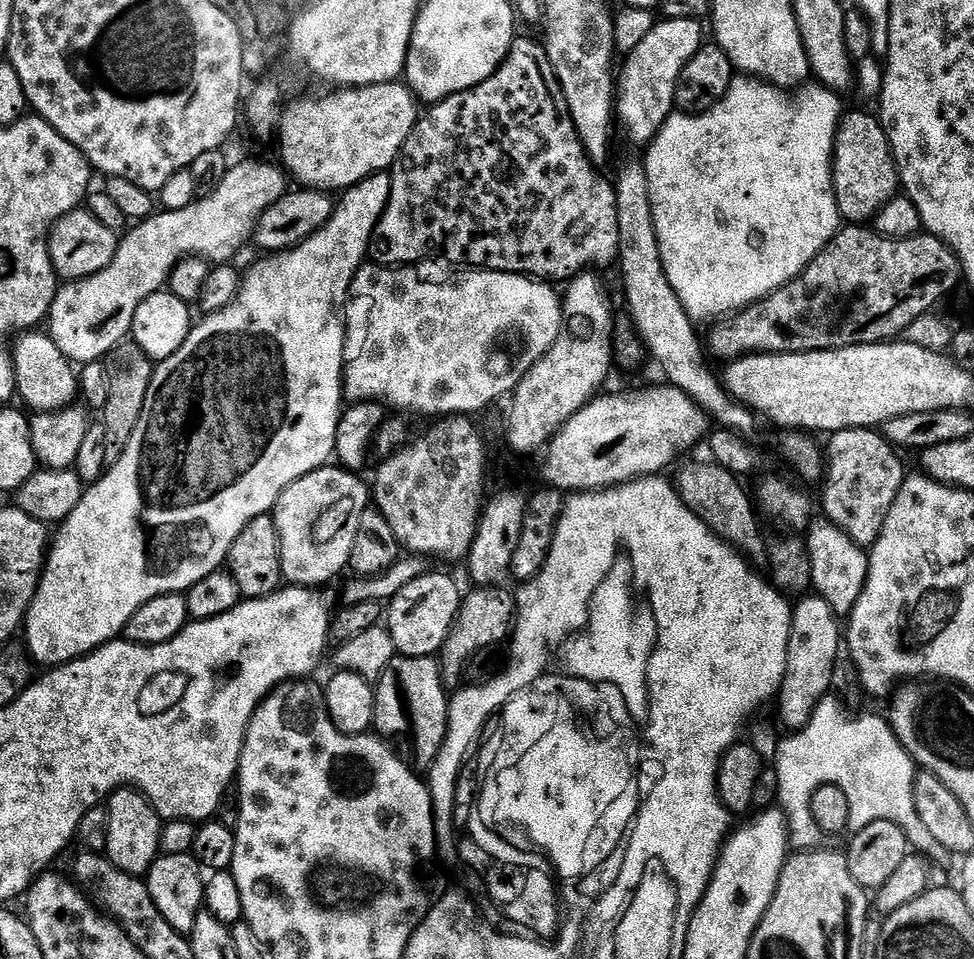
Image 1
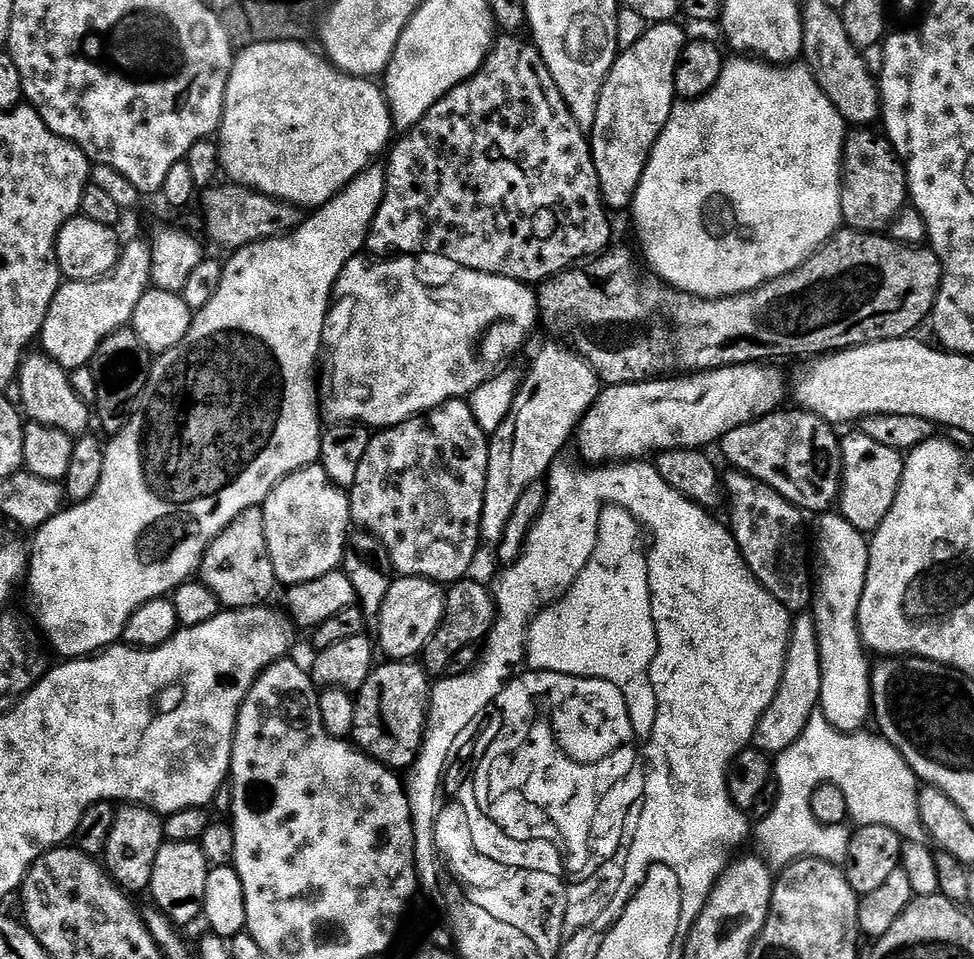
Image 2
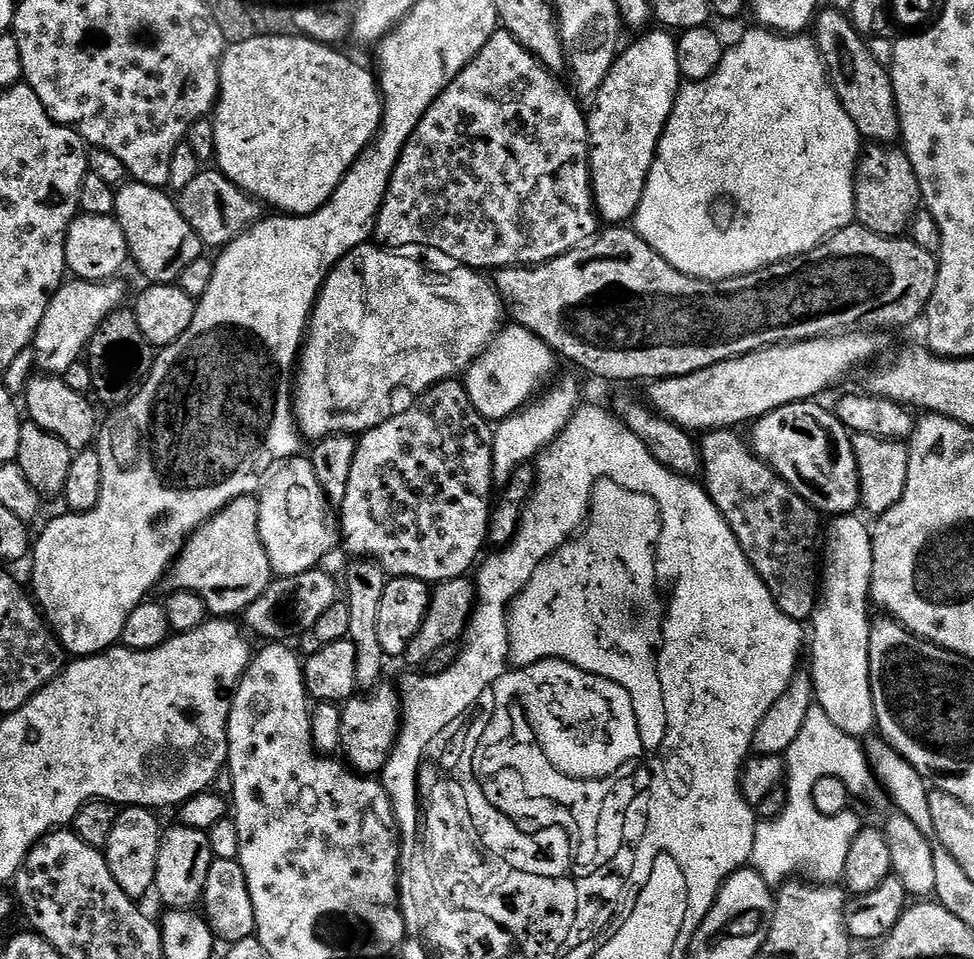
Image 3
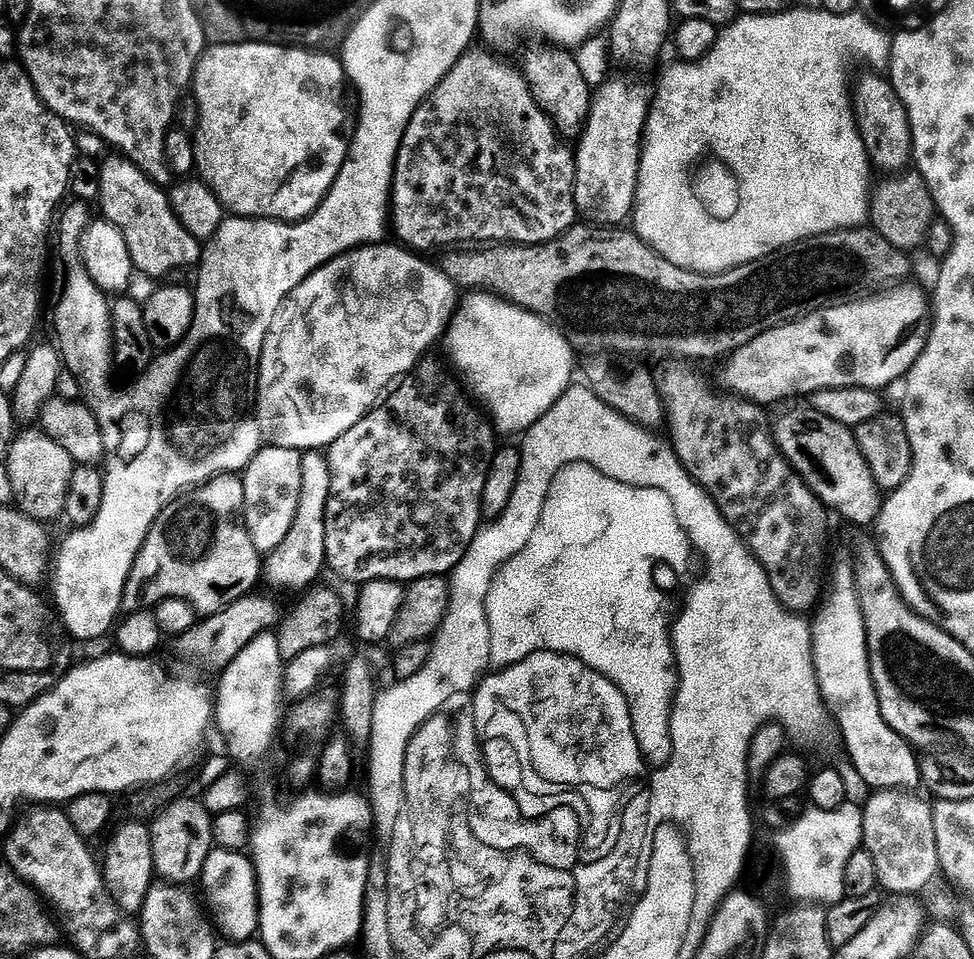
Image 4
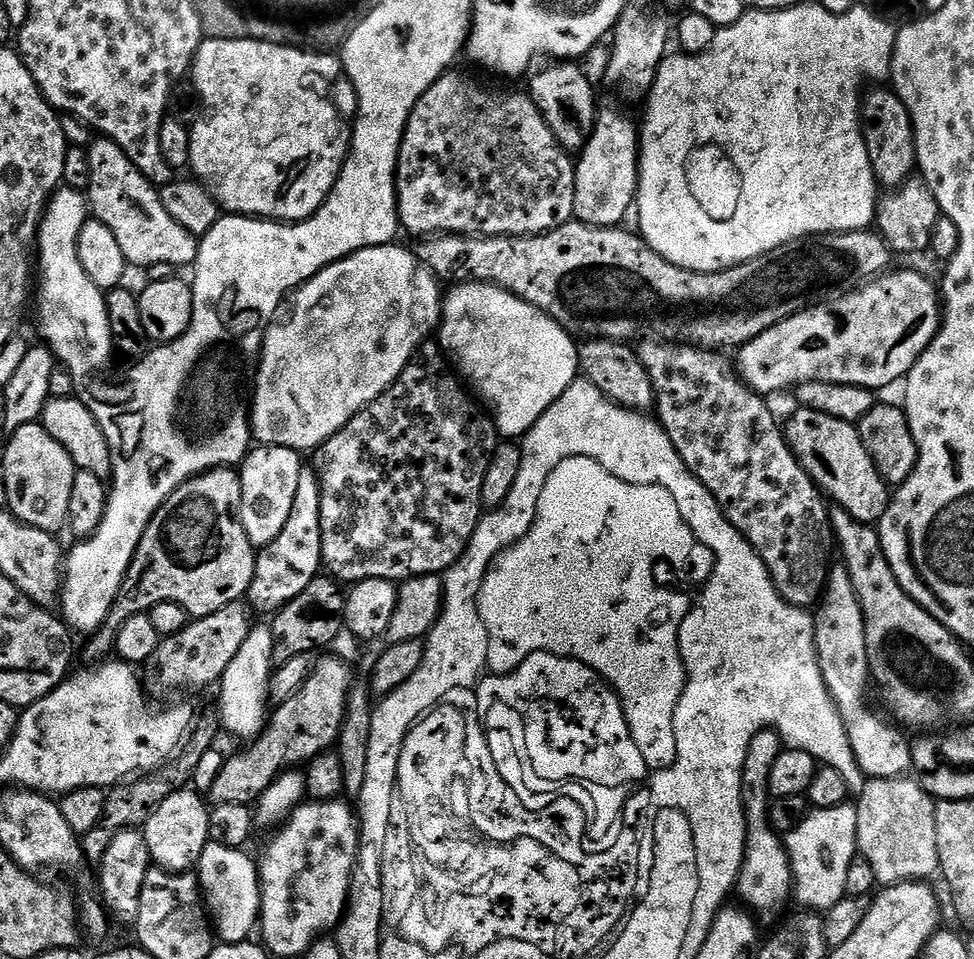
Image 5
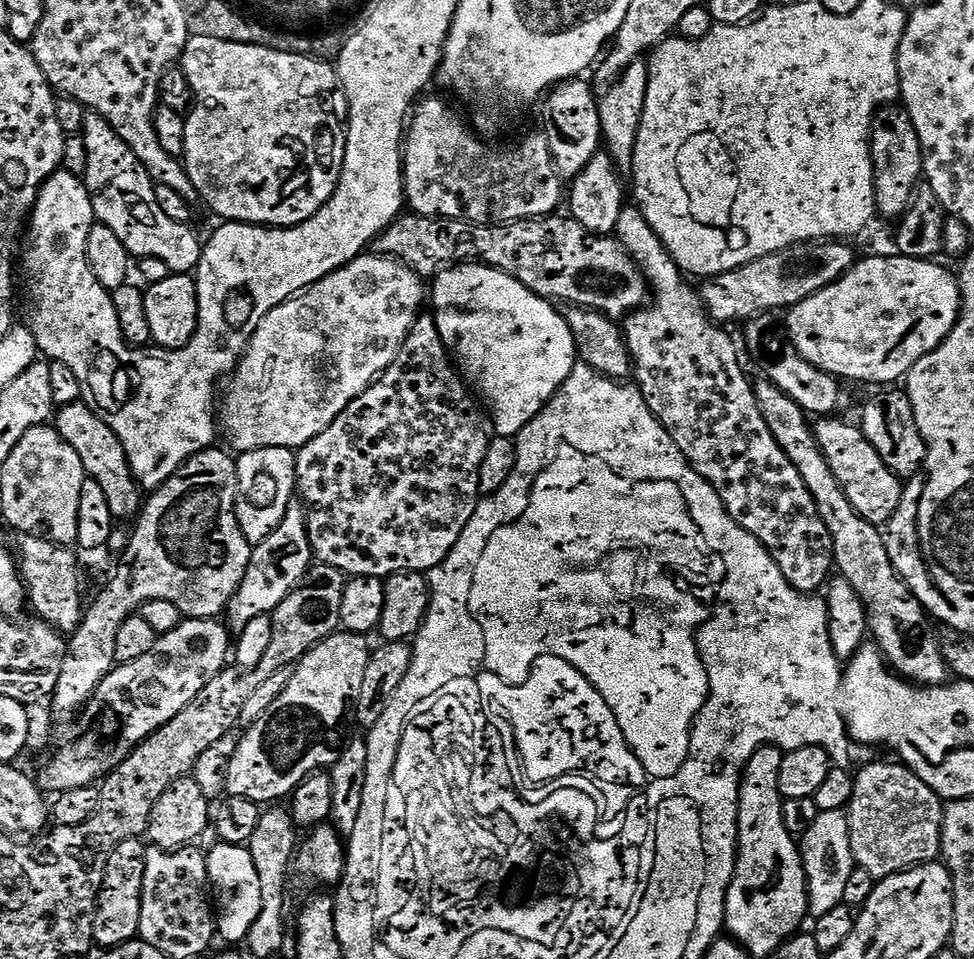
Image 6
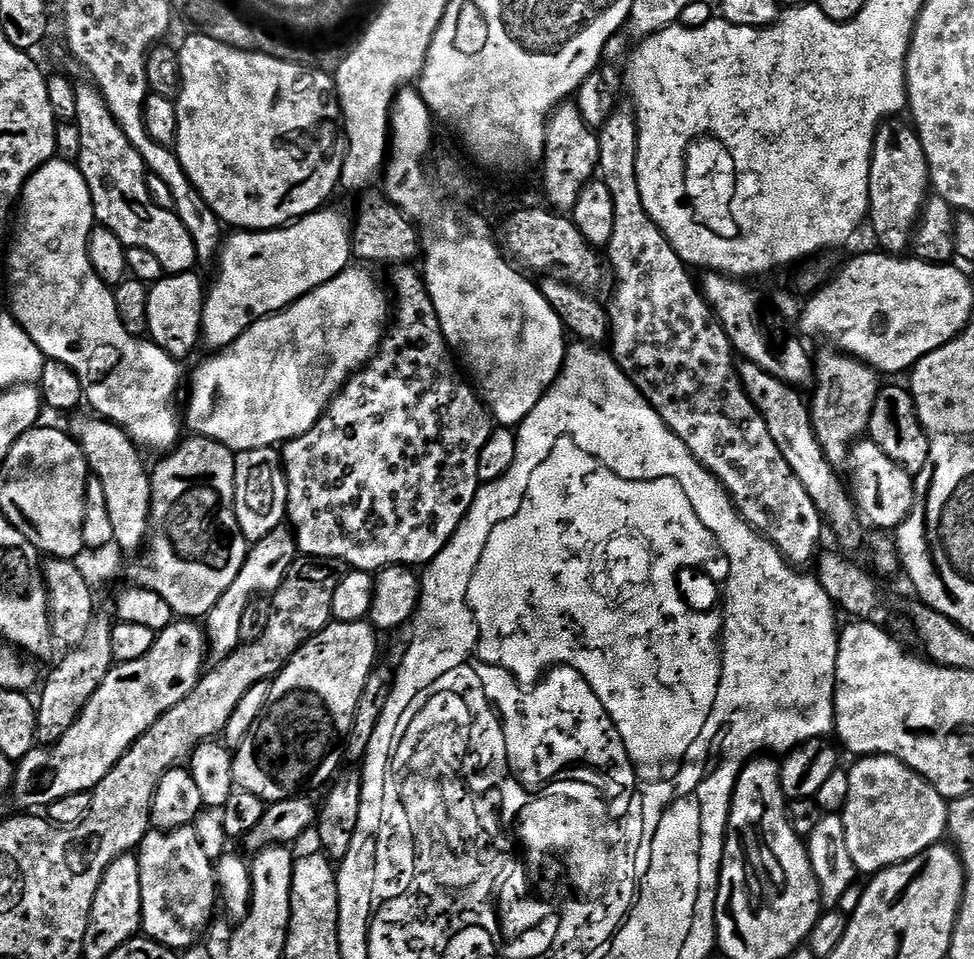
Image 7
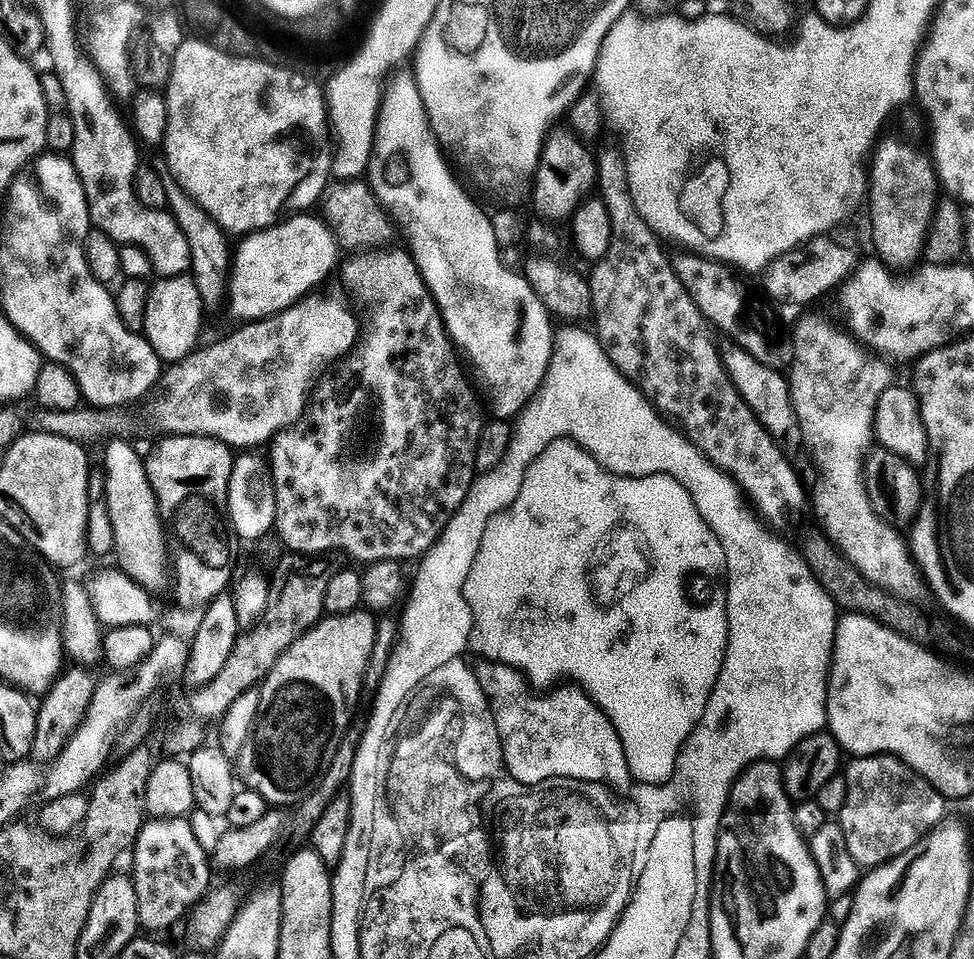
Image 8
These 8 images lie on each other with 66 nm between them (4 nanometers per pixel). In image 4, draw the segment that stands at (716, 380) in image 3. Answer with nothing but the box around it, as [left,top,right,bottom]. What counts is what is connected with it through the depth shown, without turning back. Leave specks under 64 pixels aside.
[722,286,930,408]

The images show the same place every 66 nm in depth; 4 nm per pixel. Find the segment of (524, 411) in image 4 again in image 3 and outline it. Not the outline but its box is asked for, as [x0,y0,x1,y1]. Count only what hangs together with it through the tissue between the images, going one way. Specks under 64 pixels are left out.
[462,326,558,422]

